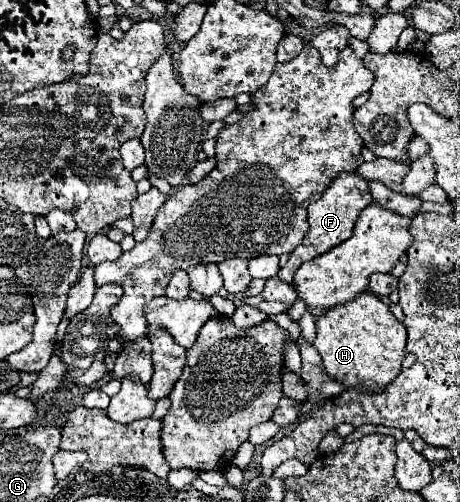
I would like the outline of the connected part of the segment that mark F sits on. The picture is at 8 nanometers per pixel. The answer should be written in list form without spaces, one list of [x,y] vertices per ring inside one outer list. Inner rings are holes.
[[[340,173],[340,177],[336,177],[332,181],[330,189],[326,189],[326,193],[316,203],[308,205],[310,229],[308,229],[302,245],[296,247],[290,253],[288,263],[277,272],[278,278],[284,282],[292,283],[294,271],[302,263],[312,261],[314,257],[318,257],[318,255],[330,251],[332,247],[340,245],[342,241],[346,241],[352,235],[352,229],[354,229],[354,223],[356,223],[360,211],[370,203],[372,203],[372,197],[370,197],[370,191],[368,191],[368,181],[358,177],[356,173]],[[288,273],[292,273],[292,275],[288,275]]]

